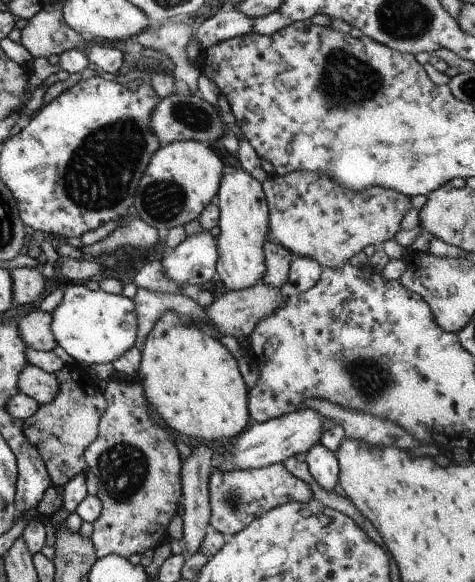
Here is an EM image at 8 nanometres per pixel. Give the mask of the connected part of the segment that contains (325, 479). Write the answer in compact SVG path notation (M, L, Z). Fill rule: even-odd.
M316 443L306 452L306 463L310 475L320 483L320 487L332 491L339 480L339 463L335 452Z

